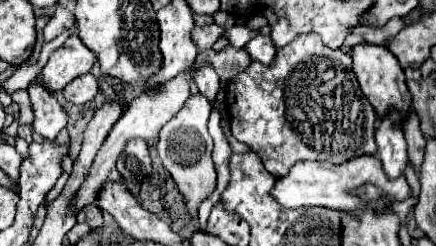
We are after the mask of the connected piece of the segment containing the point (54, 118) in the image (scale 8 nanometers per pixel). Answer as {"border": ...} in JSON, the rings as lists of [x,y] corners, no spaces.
{"border":[[[38,80],[30,82],[28,94],[30,94],[32,108],[34,108],[32,130],[38,132],[38,134],[42,134],[48,140],[54,140],[58,136],[58,132],[68,122],[66,112],[62,110],[60,102]]]}

